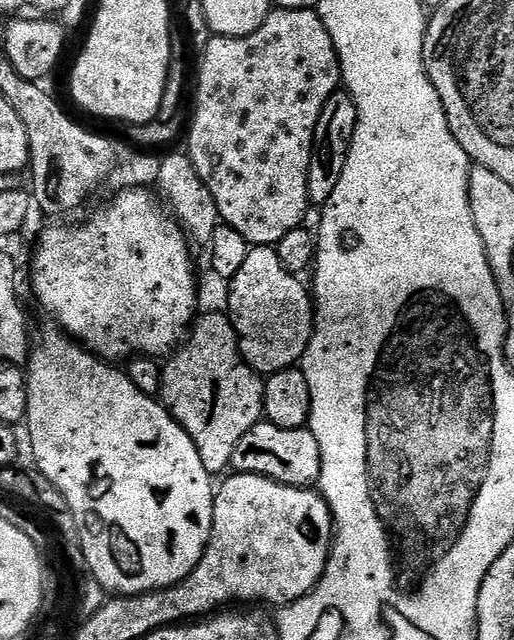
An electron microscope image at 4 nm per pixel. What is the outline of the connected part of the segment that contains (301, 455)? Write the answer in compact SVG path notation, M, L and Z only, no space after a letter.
M260 421L252 425L237 441L233 448L230 470L241 475L263 475L266 479L290 487L310 488L319 481L321 449L317 445L317 437L313 437L307 427L281 429L281 425Z

